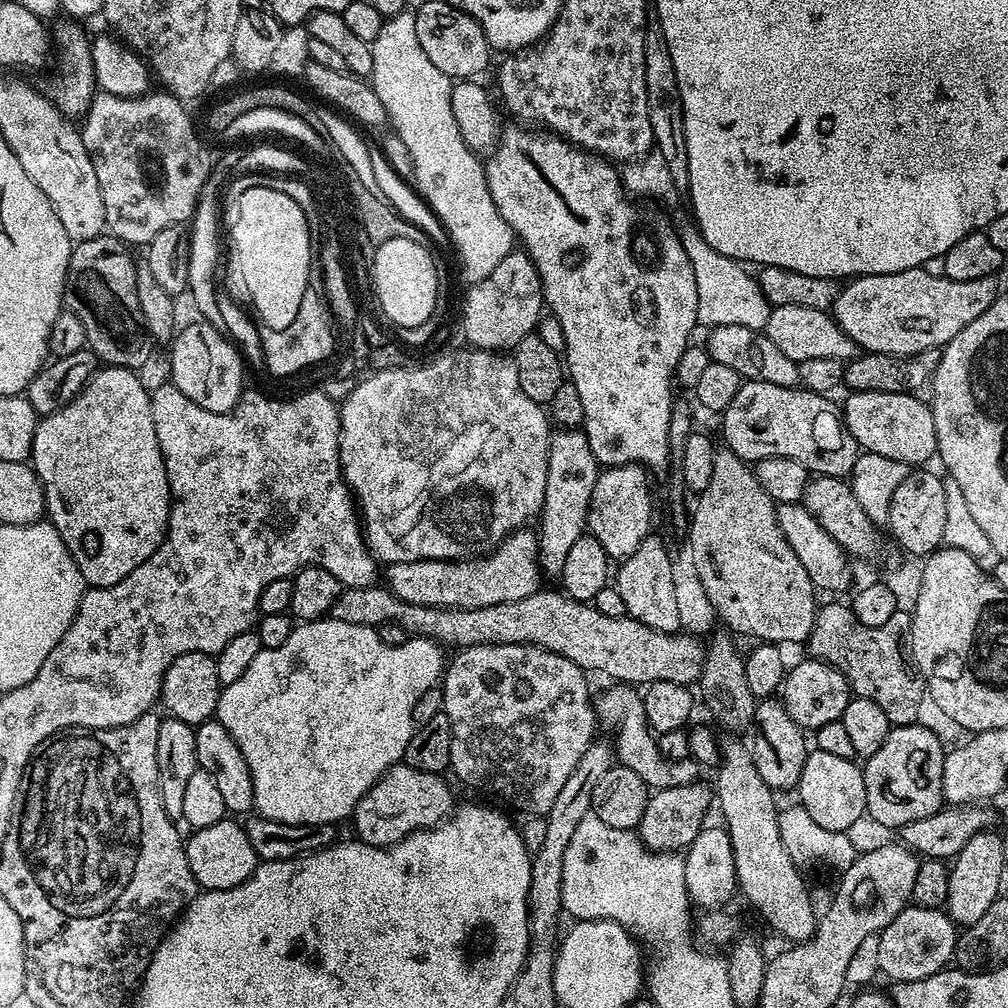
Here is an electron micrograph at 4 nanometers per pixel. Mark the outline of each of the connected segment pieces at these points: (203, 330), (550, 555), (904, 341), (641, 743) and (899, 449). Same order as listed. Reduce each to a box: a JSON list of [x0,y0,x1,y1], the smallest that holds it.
[[170,322,246,412],[538,427,597,577],[831,266,998,356],[594,682,701,789],[842,392,937,466]]

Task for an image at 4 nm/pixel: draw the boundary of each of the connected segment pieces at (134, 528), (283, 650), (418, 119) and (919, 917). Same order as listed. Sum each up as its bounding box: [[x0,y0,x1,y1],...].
[[30,367,172,588],[215,618,446,825],[370,10,514,285],[875,906,958,982]]

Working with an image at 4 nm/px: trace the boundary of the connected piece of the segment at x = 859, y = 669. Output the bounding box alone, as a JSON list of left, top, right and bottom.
[806,603,926,725]

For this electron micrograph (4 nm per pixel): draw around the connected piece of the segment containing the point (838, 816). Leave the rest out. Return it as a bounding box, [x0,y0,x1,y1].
[798,750,868,834]

